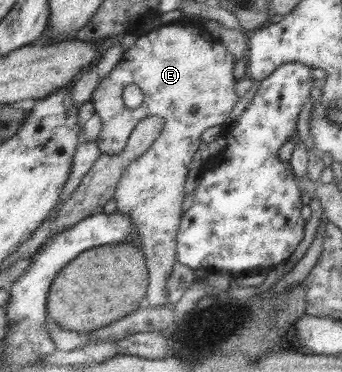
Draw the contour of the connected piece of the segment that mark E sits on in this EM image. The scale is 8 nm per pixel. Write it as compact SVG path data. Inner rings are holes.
M184 20L181 24L174 23L169 25L163 25L158 27L157 29L150 29L148 33L138 33L136 41L134 41L134 45L130 47L130 49L125 50L122 53L122 57L119 63L106 75L106 77L102 77L96 84L94 91L92 91L92 95L90 95L90 102L93 105L94 111L96 115L98 115L100 122L102 123L99 135L97 136L96 145L98 146L98 151L101 154L106 155L118 155L126 145L127 140L129 139L130 133L132 129L146 117L149 116L157 116L163 120L163 127L158 134L158 137L148 146L148 149L141 153L137 158L134 158L132 162L128 163L128 166L122 170L122 175L116 184L116 189L114 192L114 201L116 203L117 211L120 213L124 213L124 215L128 215L130 217L130 221L132 221L132 225L134 225L136 230L136 235L138 235L138 239L140 239L140 251L143 253L143 257L145 258L145 265L147 269L148 276L148 285L146 288L145 295L145 304L150 307L162 307L162 305L169 305L168 299L166 299L166 277L172 273L172 266L174 263L177 263L177 256L174 247L176 247L176 231L178 229L179 221L182 215L182 211L180 209L180 204L182 203L182 199L184 199L184 183L186 179L186 173L188 172L188 165L192 163L192 154L194 151L198 150L200 143L200 135L202 131L214 127L219 126L222 127L225 120L229 117L230 112L234 109L234 105L236 105L236 101L240 99L240 97L235 92L236 79L233 75L233 67L234 67L234 58L232 55L226 52L226 49L221 45L217 38L213 37L202 25L196 24L194 21ZM134 83L137 85L142 92L143 100L140 103L140 106L134 110L130 110L124 106L122 102L122 98L120 97L122 93L122 89L124 86Z

